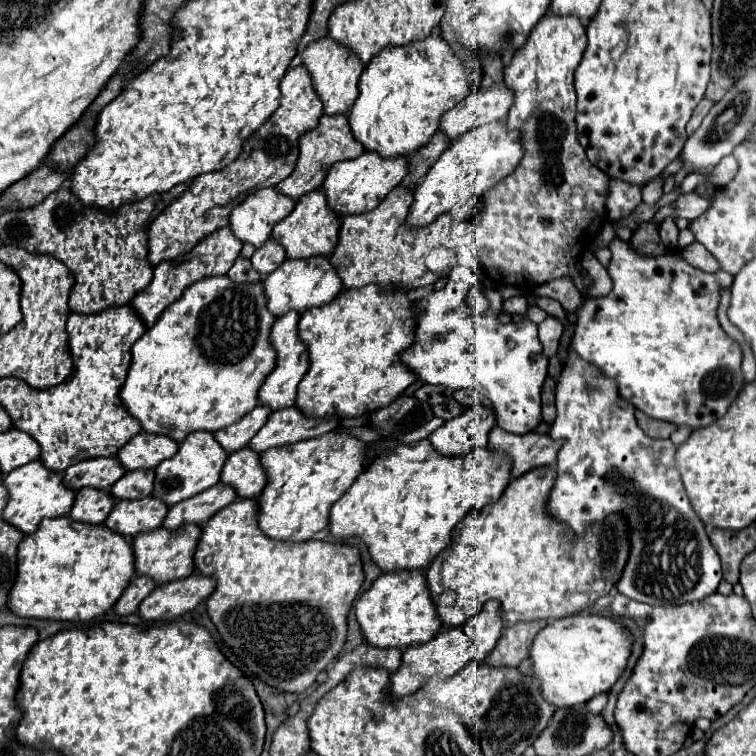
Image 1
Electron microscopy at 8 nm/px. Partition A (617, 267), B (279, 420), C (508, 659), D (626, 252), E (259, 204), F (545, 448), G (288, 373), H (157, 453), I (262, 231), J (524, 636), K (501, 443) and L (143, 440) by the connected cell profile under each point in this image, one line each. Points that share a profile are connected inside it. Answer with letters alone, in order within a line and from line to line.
A D
B
C J
E I
F K
G
H L

